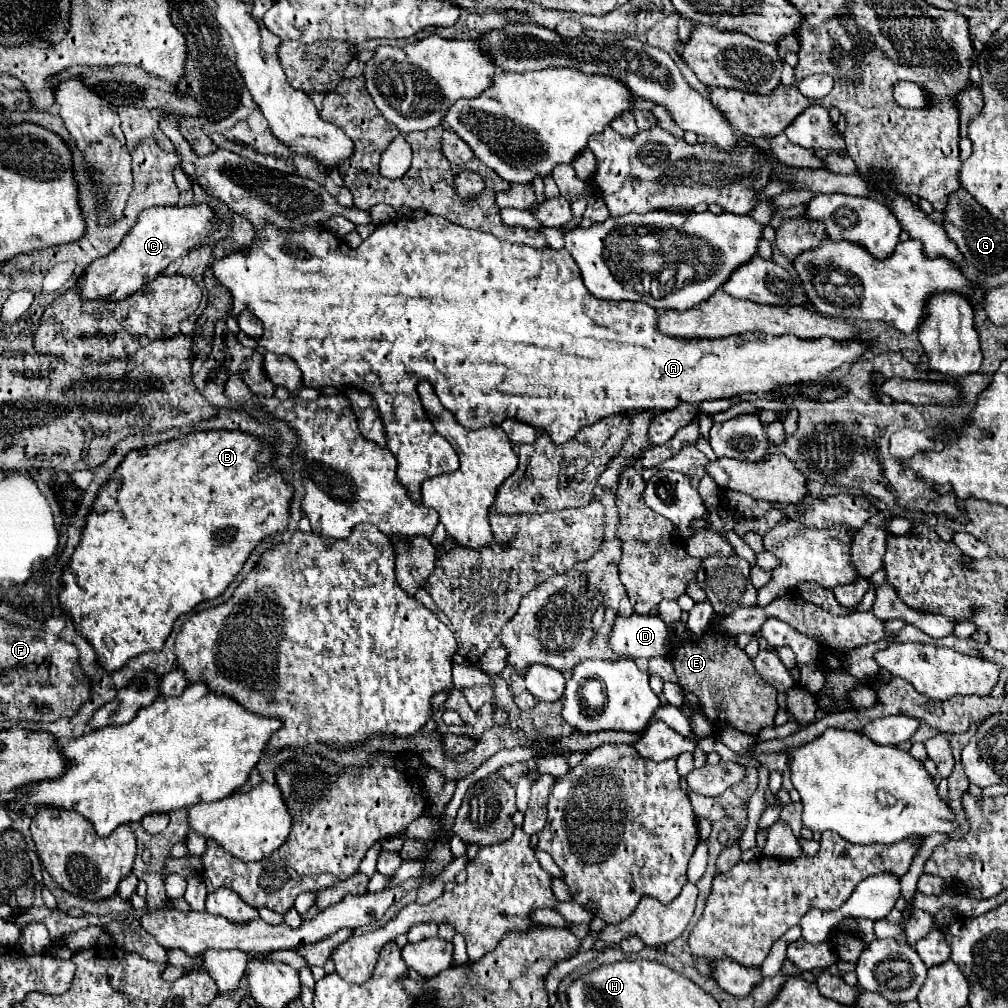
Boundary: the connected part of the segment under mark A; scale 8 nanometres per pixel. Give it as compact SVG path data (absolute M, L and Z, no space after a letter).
M428 214L422 220L416 218L396 218L390 222L380 224L380 228L374 230L370 238L366 238L358 248L348 248L342 238L336 238L332 232L328 232L324 226L308 226L300 232L280 232L274 224L264 224L260 236L252 240L252 244L246 250L232 252L230 256L224 256L220 260L214 260L212 264L214 278L226 286L232 294L234 306L232 306L232 318L240 318L240 312L250 310L254 316L258 316L264 324L264 336L262 336L262 348L274 354L288 354L302 370L302 382L308 388L336 388L336 386L358 386L366 392L370 392L376 400L384 432L386 432L386 448L396 456L398 460L398 480L410 490L412 498L420 500L420 482L448 474L458 470L458 456L450 442L440 436L428 418L428 412L424 412L424 406L420 404L420 394L416 392L416 384L420 380L428 380L434 386L434 392L442 400L442 404L456 416L456 420L466 428L482 428L486 424L500 424L506 418L518 418L522 422L528 422L540 430L546 430L556 444L564 444L576 432L592 424L604 416L610 414L626 414L634 410L672 410L678 402L688 404L700 404L700 402L714 402L722 398L734 398L744 396L748 392L764 394L772 392L776 388L786 386L804 386L812 384L820 378L830 376L836 368L842 364L854 364L858 362L864 352L870 348L864 340L832 340L832 338L818 338L818 340L800 340L798 336L768 336L760 332L748 332L740 336L728 336L724 340L680 340L664 336L656 330L656 310L642 302L614 302L614 300L600 300L588 292L588 288L582 282L580 270L568 250L554 250L554 248L530 248L520 244L502 242L492 234L468 230L462 226L456 226L442 216Z

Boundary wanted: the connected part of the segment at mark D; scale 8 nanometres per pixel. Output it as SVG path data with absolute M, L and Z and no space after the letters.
M616 614L608 646L616 656L632 660L650 660L668 654L670 632L660 616Z

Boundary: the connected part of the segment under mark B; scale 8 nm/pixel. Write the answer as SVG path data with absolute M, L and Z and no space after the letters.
M212 430L212 432L192 432L182 438L170 440L166 444L156 444L156 446L146 446L136 452L128 452L124 460L118 464L116 472L112 478L100 488L98 498L92 504L90 514L86 516L86 524L82 530L80 544L76 546L70 564L66 566L66 572L62 574L62 584L60 584L60 608L66 618L74 622L76 632L94 646L96 650L96 662L102 670L106 672L116 672L120 670L130 658L152 652L152 650L162 650L166 638L172 632L172 626L178 616L190 612L194 606L200 602L218 598L228 584L236 578L236 574L242 570L248 554L254 550L254 546L264 540L266 536L274 532L284 532L288 526L288 504L292 498L292 484L282 480L280 472L276 472L270 466L270 450L262 446L262 442L250 434L242 432L230 432L230 430Z

